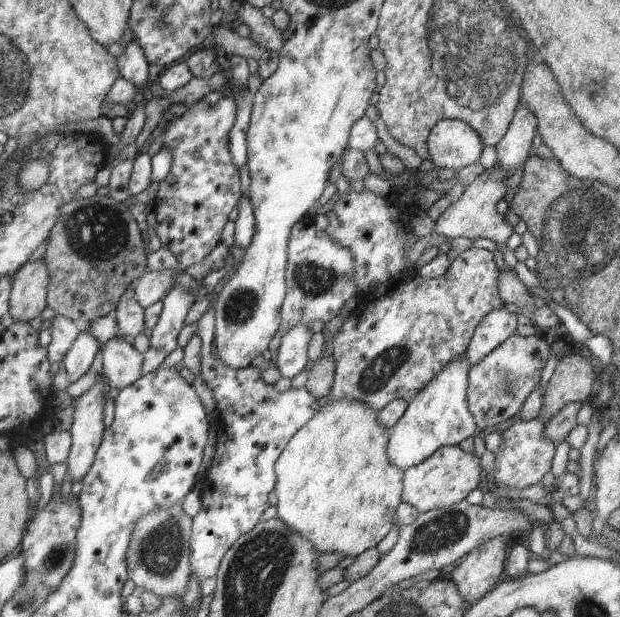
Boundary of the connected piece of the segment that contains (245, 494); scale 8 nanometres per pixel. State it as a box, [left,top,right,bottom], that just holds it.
[189,265,321,596]

